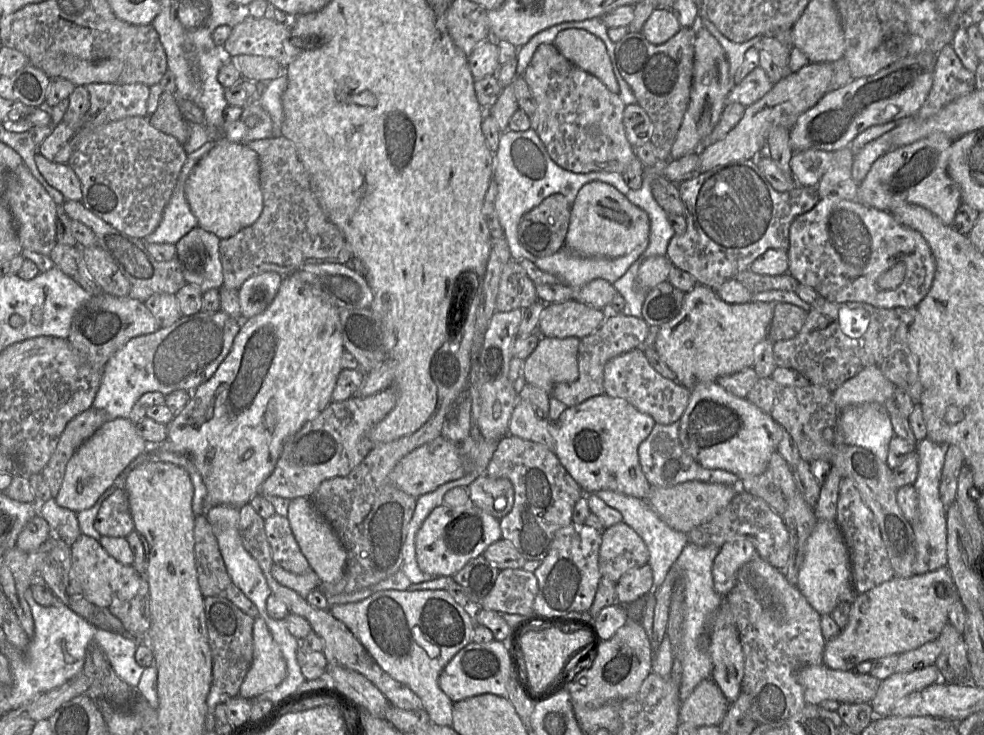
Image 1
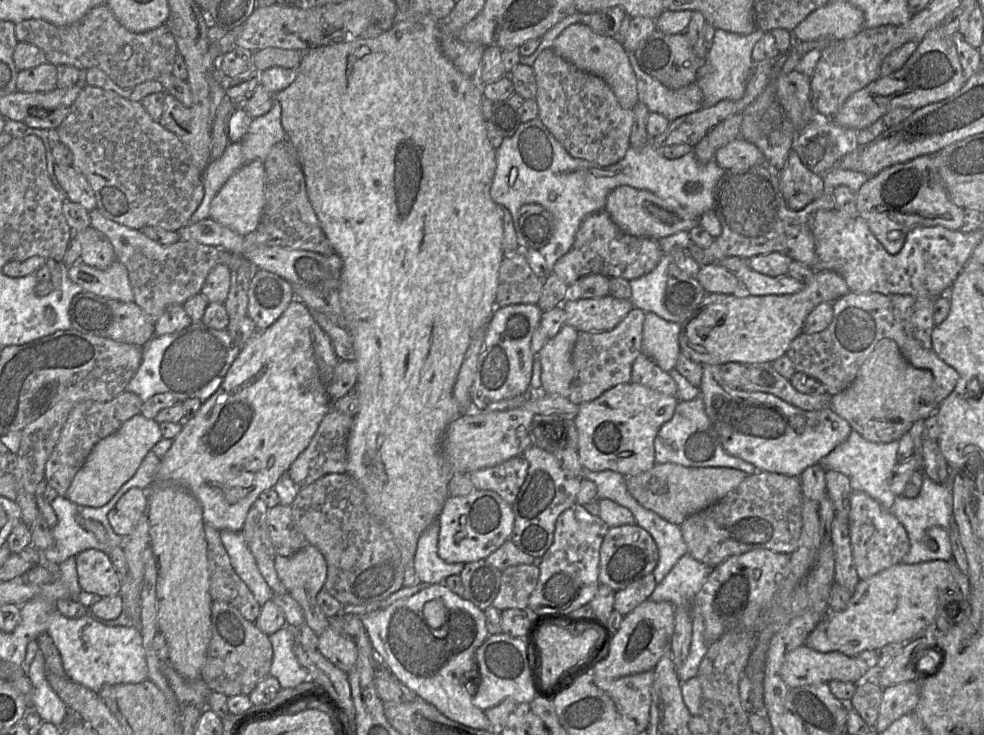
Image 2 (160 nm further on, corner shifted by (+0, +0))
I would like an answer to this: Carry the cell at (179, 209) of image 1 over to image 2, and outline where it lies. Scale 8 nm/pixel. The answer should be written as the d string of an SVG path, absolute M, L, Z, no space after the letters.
M242 140L230 142L220 158L209 162L202 172L204 197L197 210L191 216L189 225L210 218L211 201L226 181L242 166Z

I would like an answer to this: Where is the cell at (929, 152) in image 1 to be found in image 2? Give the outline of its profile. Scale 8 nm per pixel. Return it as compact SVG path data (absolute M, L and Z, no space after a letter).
M922 155L883 169L878 174L868 178L855 193L855 199L859 216L865 220L870 231L890 254L900 251L907 234L916 227L942 226L949 230L959 230L963 224L964 209L951 200L935 167L933 155Z

